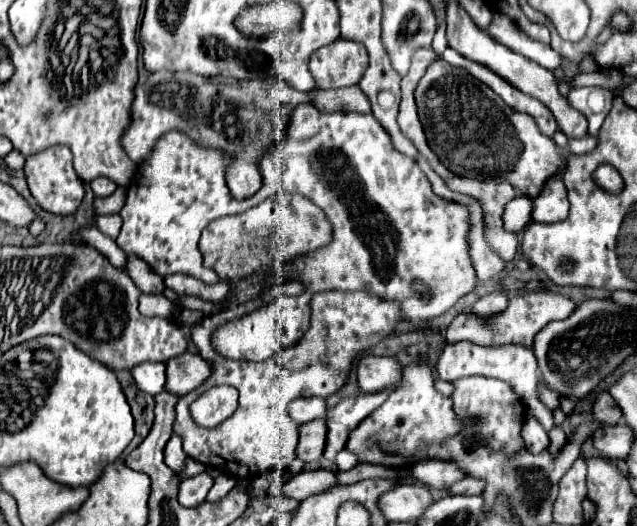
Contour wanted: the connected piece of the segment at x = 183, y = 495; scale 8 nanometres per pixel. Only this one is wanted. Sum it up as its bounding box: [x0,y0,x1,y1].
[178,472,214,506]

